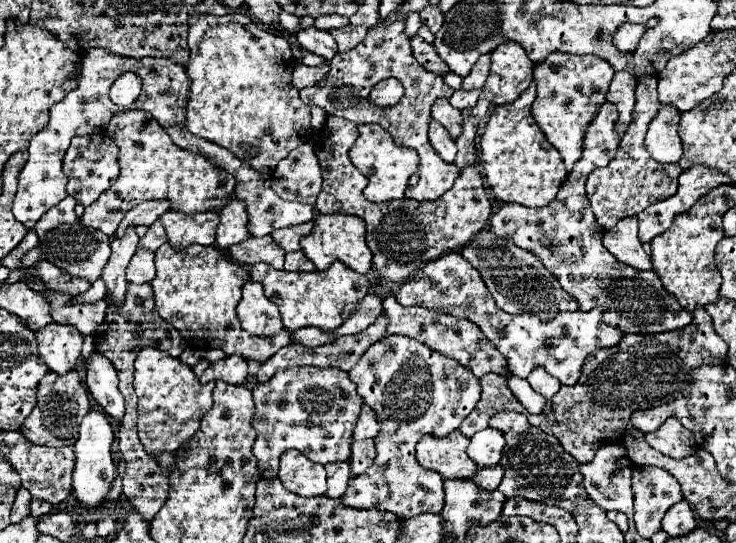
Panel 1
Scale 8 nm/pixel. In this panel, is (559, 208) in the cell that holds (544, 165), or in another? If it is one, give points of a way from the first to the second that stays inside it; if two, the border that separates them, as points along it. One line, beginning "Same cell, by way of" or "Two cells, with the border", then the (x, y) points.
Two cells, with the border (505, 203), (517, 203), (529, 208), (547, 206), (557, 197), (559, 188), (565, 181), (568, 172)

